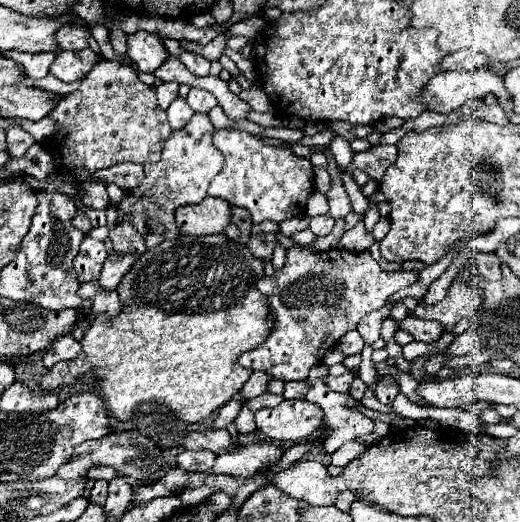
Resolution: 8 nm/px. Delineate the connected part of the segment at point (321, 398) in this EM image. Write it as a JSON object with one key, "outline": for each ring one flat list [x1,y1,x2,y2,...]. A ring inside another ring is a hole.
{"outline":[[318,379,306,393,306,399,310,403,320,405,324,411,324,423,328,433,324,441,324,453,332,455,346,441,372,433,374,421,364,417,360,411,346,407,346,403,352,399,348,393,336,393,326,387,328,385,322,379]]}

